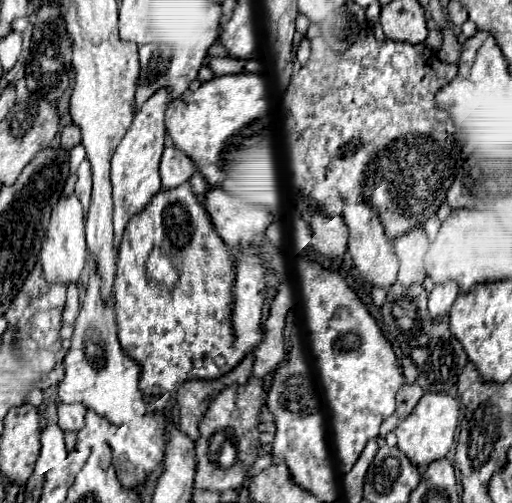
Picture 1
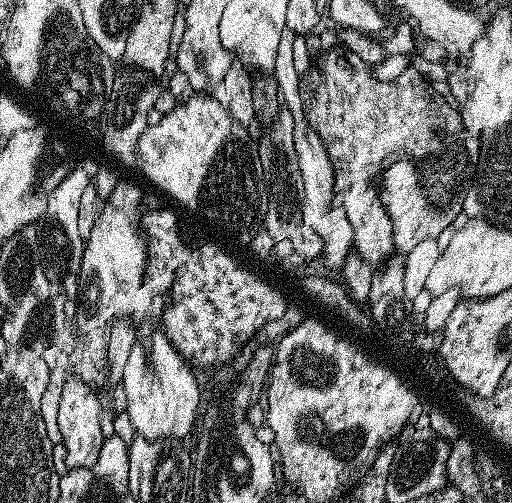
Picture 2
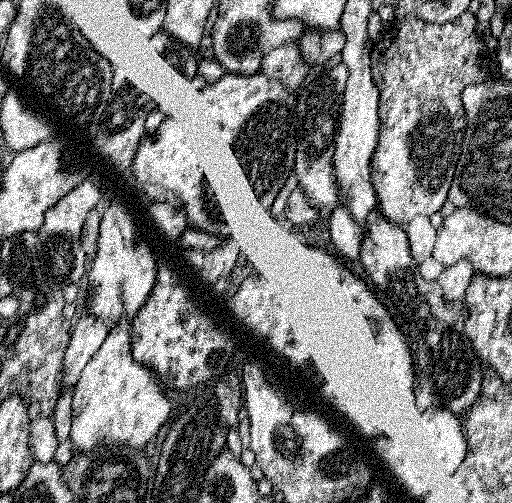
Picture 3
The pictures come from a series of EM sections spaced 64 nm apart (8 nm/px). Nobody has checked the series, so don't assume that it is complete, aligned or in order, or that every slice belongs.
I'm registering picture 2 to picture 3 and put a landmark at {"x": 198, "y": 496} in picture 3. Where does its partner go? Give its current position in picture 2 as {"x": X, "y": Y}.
{"x": 224, "y": 485}

